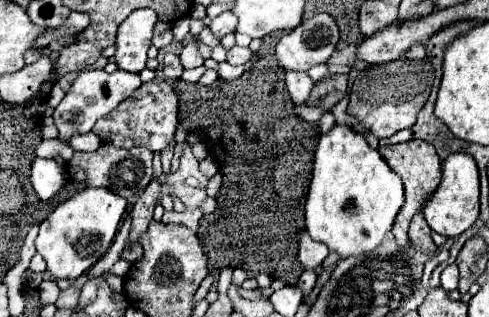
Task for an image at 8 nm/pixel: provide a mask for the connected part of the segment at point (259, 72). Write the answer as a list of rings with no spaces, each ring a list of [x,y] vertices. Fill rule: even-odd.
[[[276,31],[262,37],[262,47],[256,53],[252,67],[234,81],[216,79],[212,85],[176,81],[176,93],[180,99],[180,123],[188,131],[198,131],[208,153],[218,163],[222,175],[222,187],[216,197],[216,211],[200,219],[198,237],[206,247],[206,255],[212,261],[212,269],[238,267],[254,279],[258,273],[266,273],[272,279],[282,279],[286,285],[296,285],[302,275],[298,261],[298,241],[304,231],[304,199],[312,175],[314,149],[318,145],[314,123],[304,121],[294,113],[294,105],[284,85],[284,71],[278,67],[274,47],[286,31]]]

